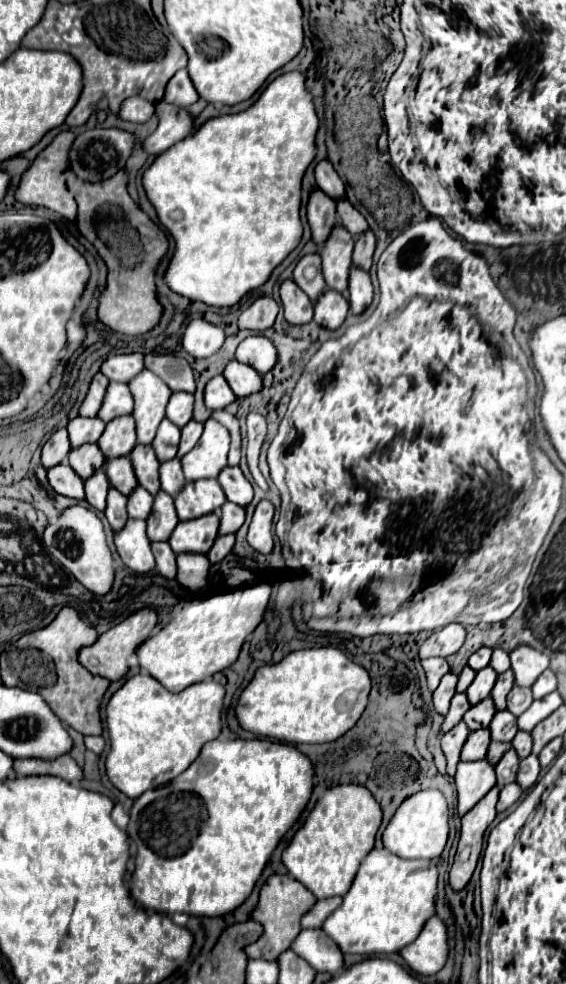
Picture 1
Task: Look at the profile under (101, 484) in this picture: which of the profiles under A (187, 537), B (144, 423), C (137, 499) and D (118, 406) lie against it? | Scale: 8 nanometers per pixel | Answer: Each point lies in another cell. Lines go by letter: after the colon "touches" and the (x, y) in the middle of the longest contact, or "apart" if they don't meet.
A: apart
B: apart
C: apart
D: apart

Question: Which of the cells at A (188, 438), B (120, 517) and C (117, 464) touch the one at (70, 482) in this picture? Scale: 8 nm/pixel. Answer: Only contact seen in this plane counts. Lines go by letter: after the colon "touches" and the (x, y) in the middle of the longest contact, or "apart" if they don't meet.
A: apart
B: apart
C: apart

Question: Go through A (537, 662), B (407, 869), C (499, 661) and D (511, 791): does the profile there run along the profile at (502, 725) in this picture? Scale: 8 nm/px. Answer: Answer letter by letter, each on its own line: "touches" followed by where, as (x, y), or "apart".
A: apart
B: apart
C: apart
D: apart

